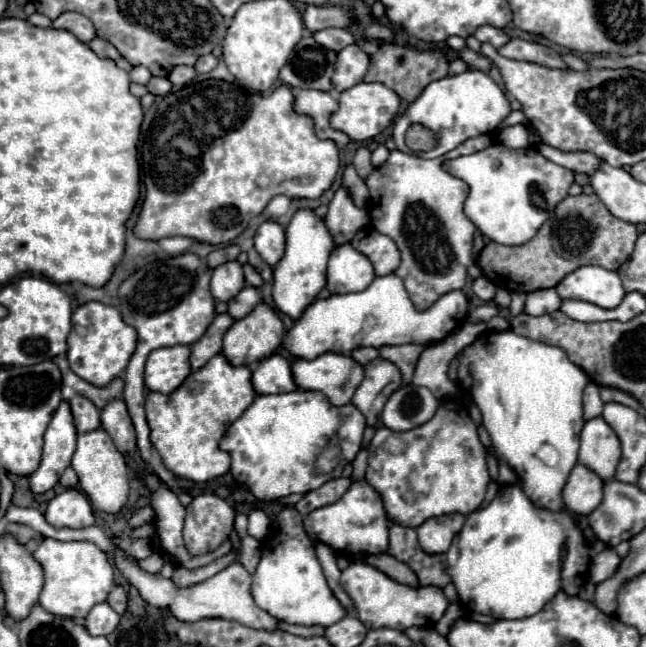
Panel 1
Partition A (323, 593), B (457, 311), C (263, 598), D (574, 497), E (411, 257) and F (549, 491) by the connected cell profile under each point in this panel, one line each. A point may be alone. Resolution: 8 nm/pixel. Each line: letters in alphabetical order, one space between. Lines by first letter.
A C
B
D
E
F

